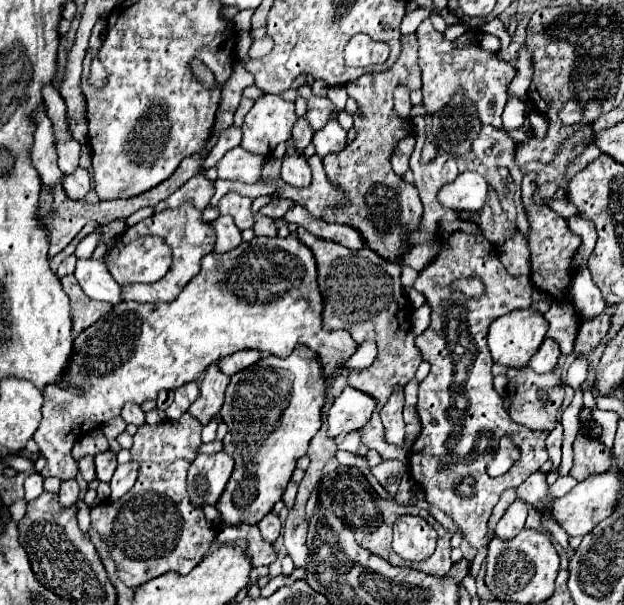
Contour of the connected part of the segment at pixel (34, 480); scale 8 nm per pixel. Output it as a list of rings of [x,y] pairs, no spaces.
[[[32,472],[28,478],[26,478],[26,482],[24,482],[24,490],[26,490],[26,500],[32,500],[32,498],[38,498],[42,492],[44,492],[44,488],[42,488],[42,482],[44,482],[44,478],[38,474],[38,472]]]

